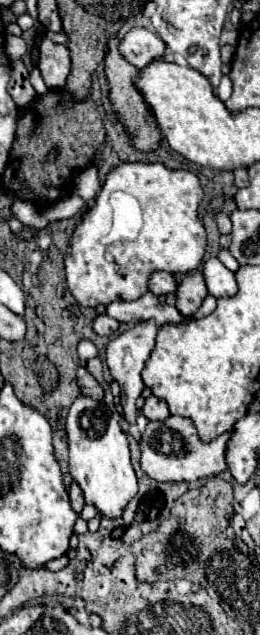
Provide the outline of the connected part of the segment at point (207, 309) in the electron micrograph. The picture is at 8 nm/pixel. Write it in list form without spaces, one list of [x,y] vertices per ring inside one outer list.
[[[209,295],[205,301],[203,301],[203,305],[193,313],[193,317],[189,317],[189,319],[199,319],[199,317],[207,317],[207,315],[211,315],[213,311],[215,311],[215,305],[217,305],[217,299],[213,297],[213,295]]]

